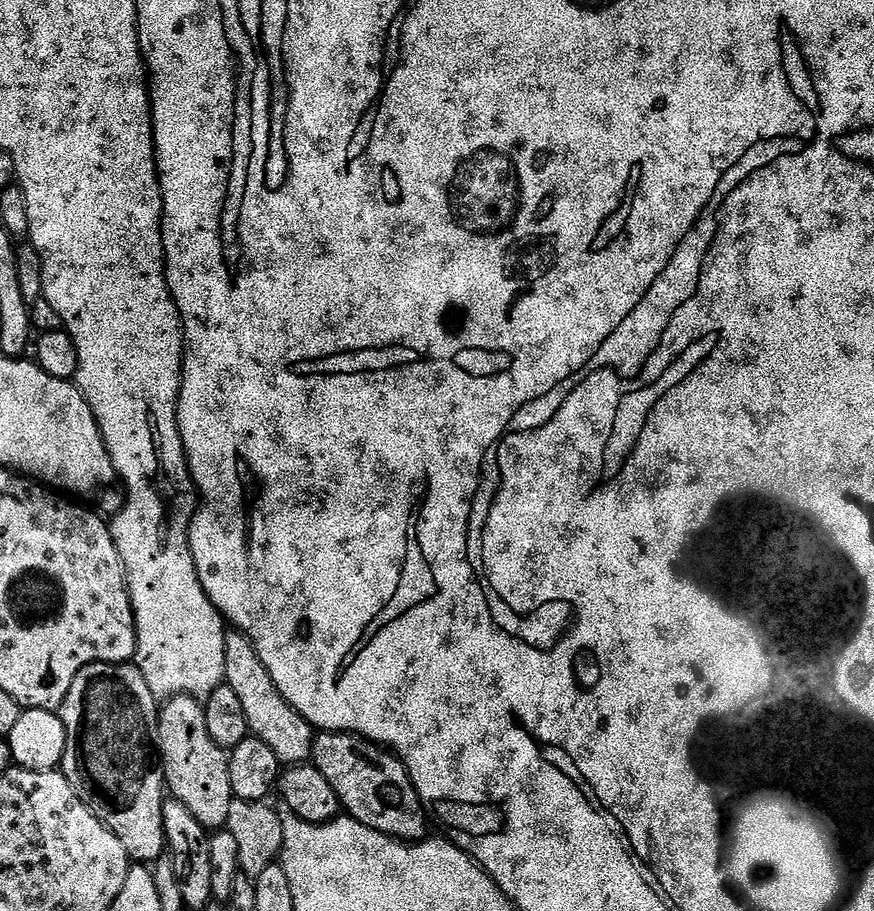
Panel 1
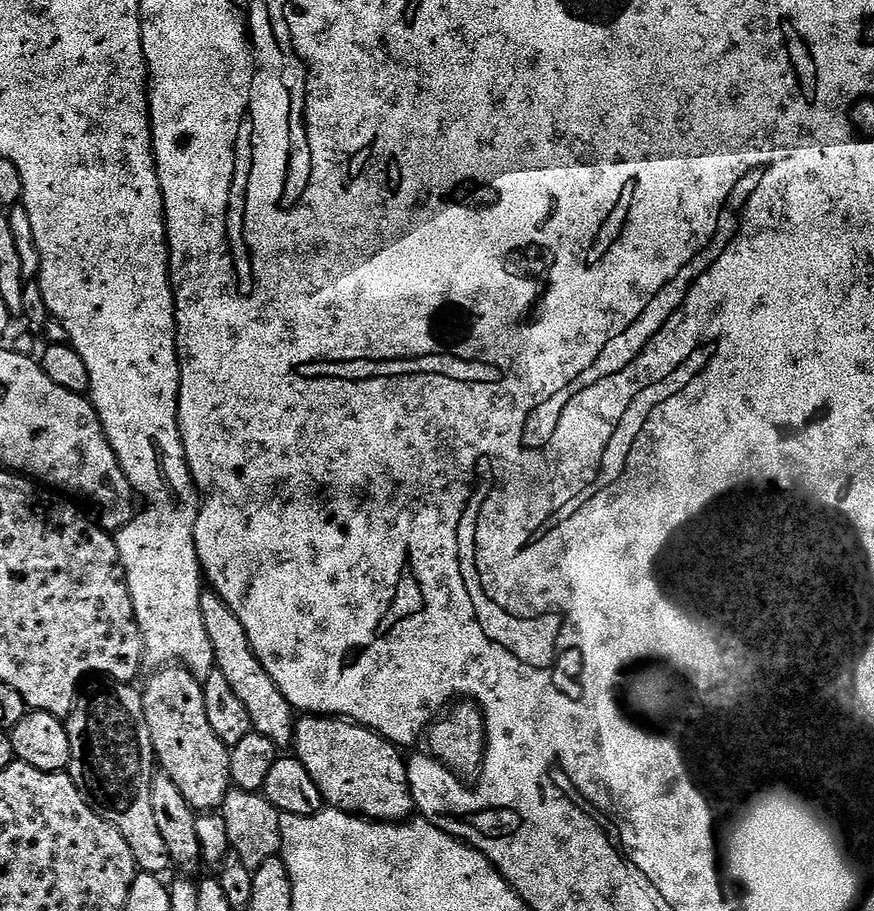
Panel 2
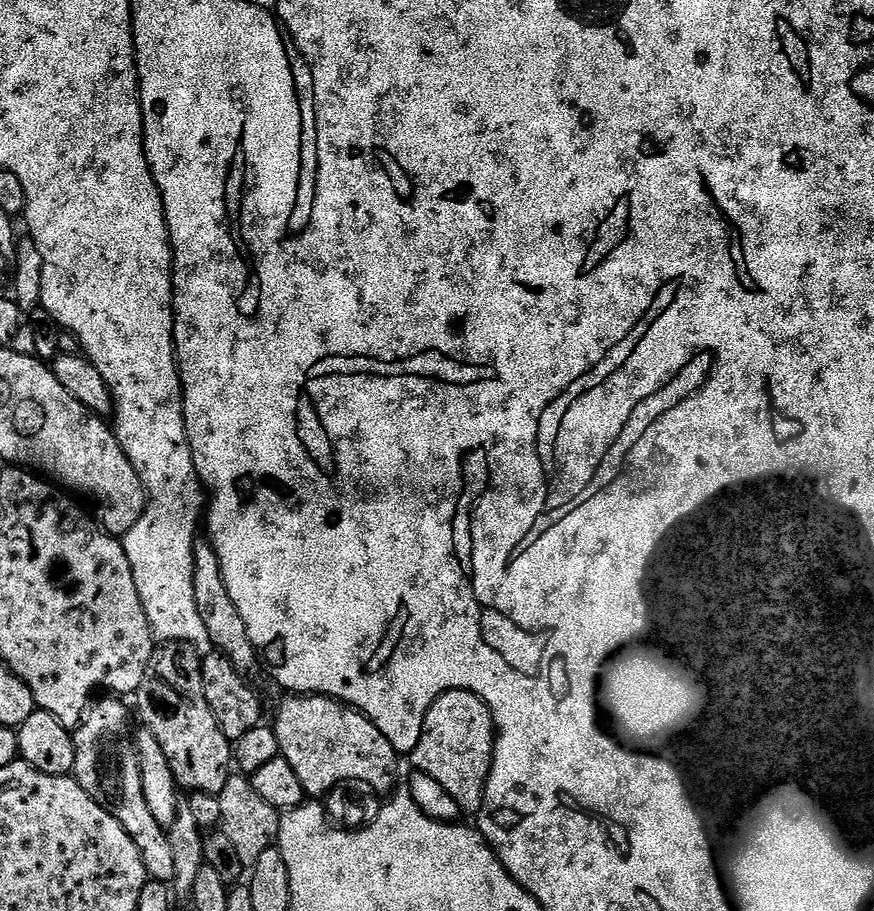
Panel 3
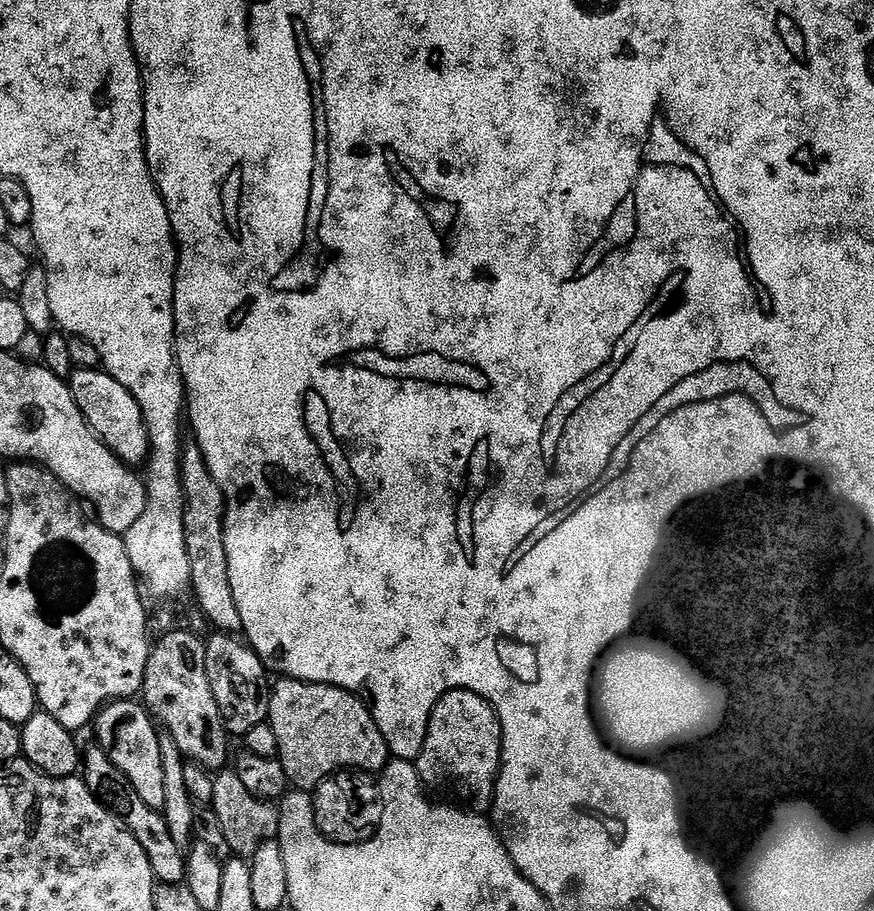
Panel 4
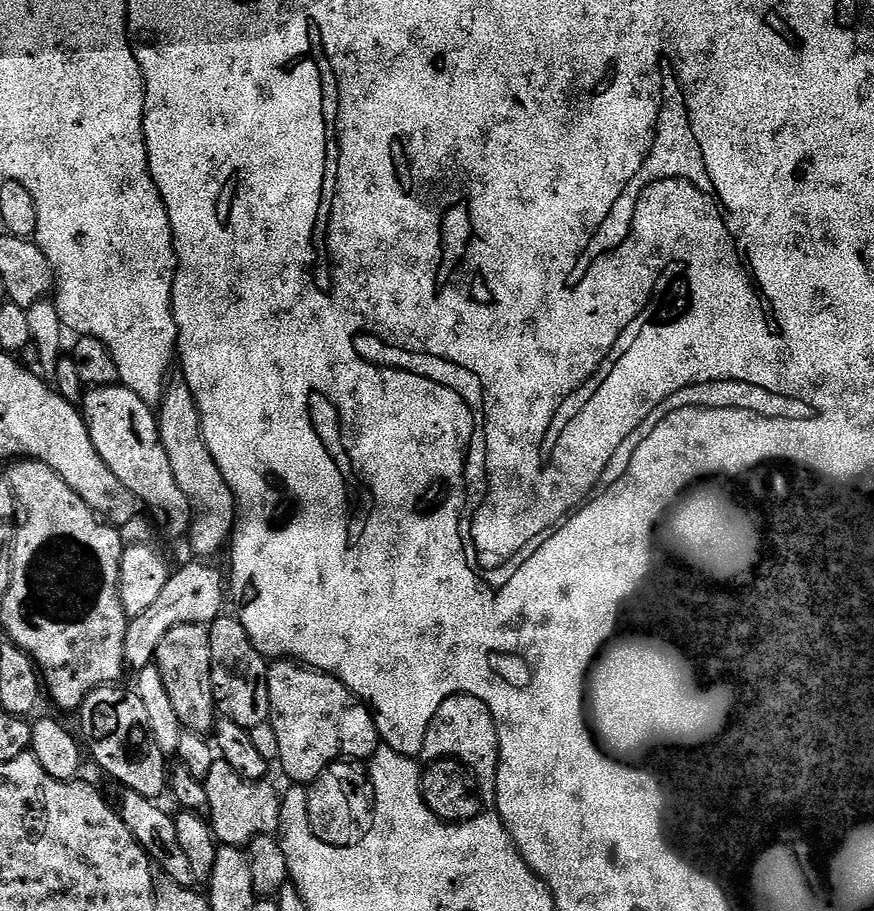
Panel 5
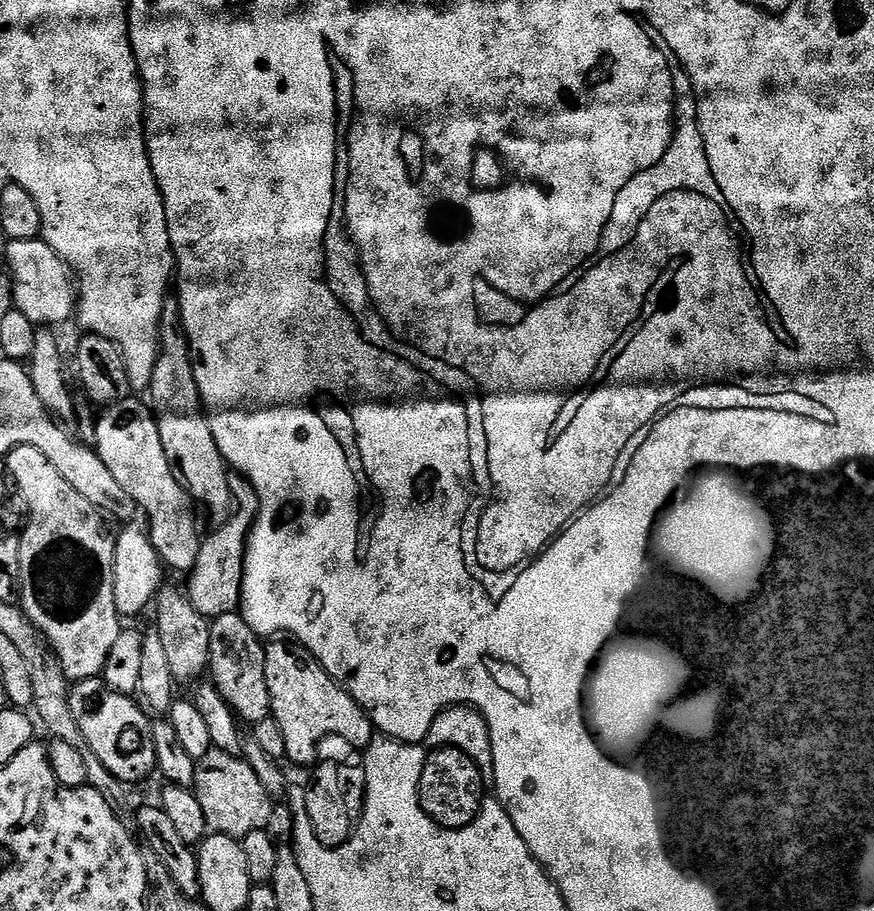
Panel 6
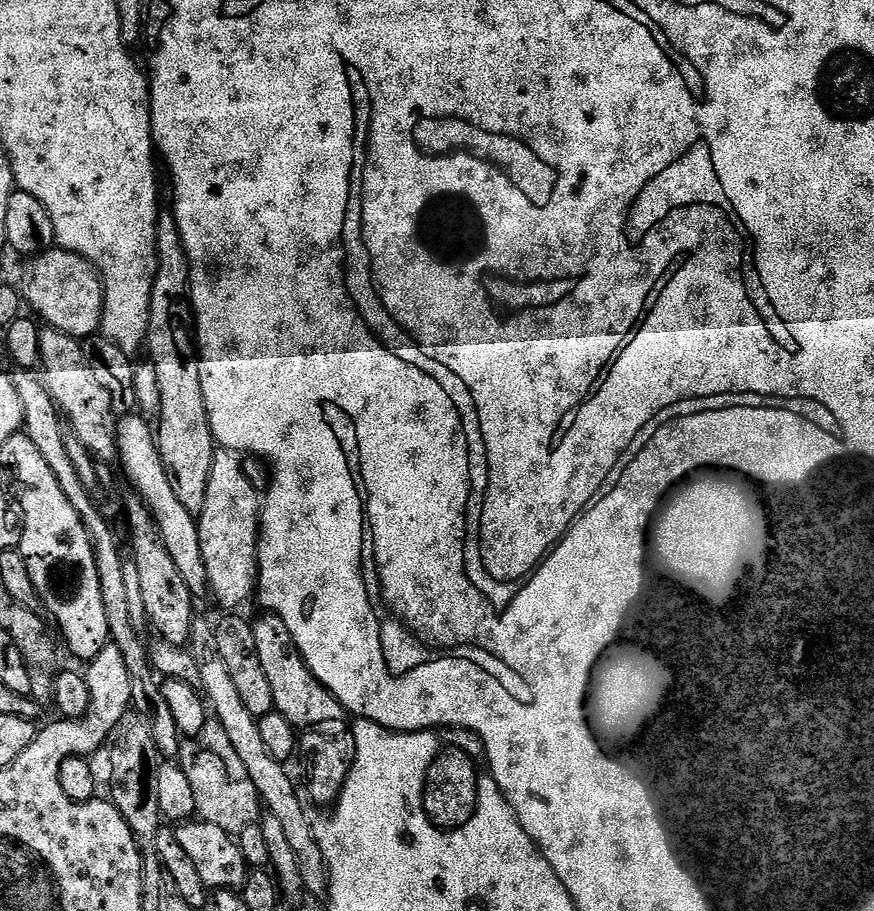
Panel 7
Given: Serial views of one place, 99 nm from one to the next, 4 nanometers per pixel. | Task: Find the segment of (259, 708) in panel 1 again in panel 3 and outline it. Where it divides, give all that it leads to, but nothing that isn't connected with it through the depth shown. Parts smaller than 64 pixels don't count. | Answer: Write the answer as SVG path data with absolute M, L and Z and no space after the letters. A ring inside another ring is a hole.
M197 543L194 554L194 603L198 606L198 614L202 618L202 626L206 636L212 639L211 647L223 656L230 658L238 671L252 674L258 665L256 648L250 642L246 622L242 622L242 614L238 614L238 606L230 598L230 590L226 590L226 582L222 578L222 562L218 562L218 554L211 543Z

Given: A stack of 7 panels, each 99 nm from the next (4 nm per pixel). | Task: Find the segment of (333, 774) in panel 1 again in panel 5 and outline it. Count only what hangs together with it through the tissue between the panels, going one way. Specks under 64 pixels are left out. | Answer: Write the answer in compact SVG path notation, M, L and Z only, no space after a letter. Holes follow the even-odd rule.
M280 658L268 669L268 689L270 690L270 723L278 738L278 767L289 776L296 786L310 786L330 764L347 758L352 762L367 761L376 749L381 747L380 731L376 728L376 718L371 708L353 694L335 676L309 670L305 665L291 659Z

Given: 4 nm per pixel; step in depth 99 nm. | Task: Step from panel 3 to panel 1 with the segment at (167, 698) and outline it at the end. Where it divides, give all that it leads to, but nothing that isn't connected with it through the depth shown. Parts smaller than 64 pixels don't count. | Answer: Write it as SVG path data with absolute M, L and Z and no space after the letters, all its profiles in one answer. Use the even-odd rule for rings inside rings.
M172 696L163 701L156 731L160 762L164 770L164 783L171 799L182 802L198 822L209 830L220 830L230 818L234 799L230 786L228 752L210 738L206 727L204 705L195 696Z

